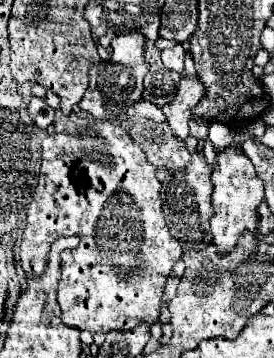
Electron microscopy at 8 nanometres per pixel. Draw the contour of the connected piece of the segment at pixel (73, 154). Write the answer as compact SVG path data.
M72 112L70 116L64 114L56 114L56 120L52 124L52 132L44 138L42 142L42 172L34 190L34 200L28 204L28 218L26 218L26 228L24 228L24 238L20 244L20 262L22 268L26 272L26 276L41 276L44 267L48 262L50 247L56 238L60 236L70 236L70 234L78 234L80 236L80 246L74 250L64 250L62 252L62 278L60 278L60 308L62 308L62 320L66 324L74 324L80 330L88 330L88 332L112 332L112 330L130 330L138 324L150 324L154 326L160 318L160 300L164 294L164 286L166 286L166 278L172 270L172 264L182 256L182 246L178 244L178 240L174 240L174 236L170 234L168 226L166 226L166 216L162 212L162 198L160 198L160 182L154 176L154 166L148 164L146 154L132 142L130 134L122 128L116 126L112 122L106 120L94 120L92 116L80 116L76 112Z

